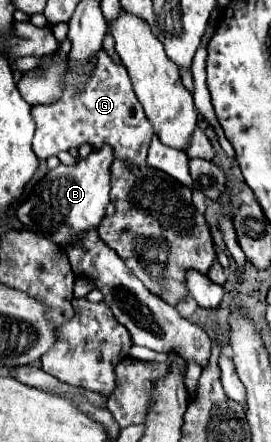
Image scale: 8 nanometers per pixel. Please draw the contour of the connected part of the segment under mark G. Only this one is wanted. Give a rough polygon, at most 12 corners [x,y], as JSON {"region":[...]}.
{"region":[[99,53],[89,79],[33,107],[41,161],[91,143],[141,165],[155,135],[127,69]]}

